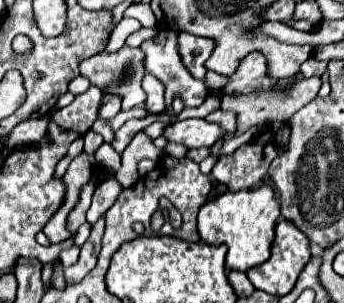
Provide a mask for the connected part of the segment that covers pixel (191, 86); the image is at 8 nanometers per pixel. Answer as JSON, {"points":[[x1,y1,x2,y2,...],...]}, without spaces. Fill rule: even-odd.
{"points":[[160,30,160,34,142,44,146,54,144,66,166,86,166,106,172,104,174,96,180,94,186,106,200,106,208,88,204,88,202,80,196,80,178,54,178,32,176,30]]}

